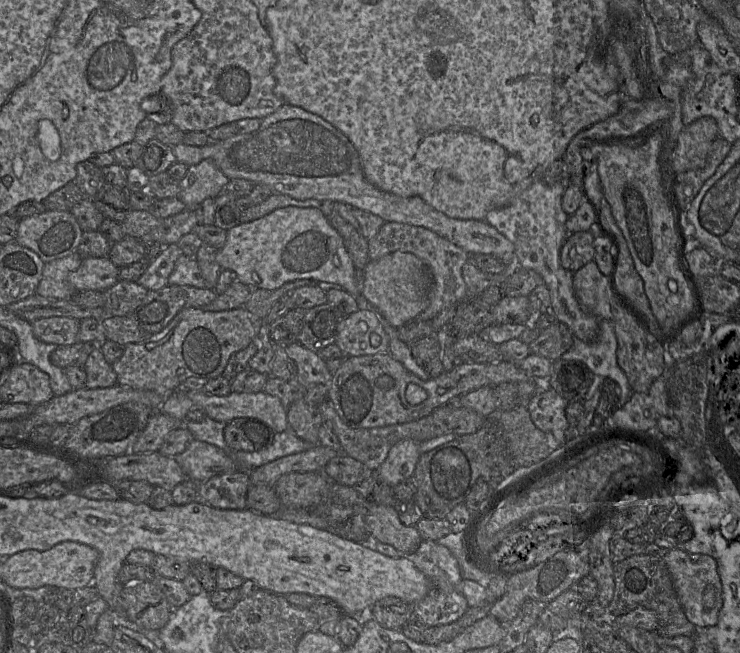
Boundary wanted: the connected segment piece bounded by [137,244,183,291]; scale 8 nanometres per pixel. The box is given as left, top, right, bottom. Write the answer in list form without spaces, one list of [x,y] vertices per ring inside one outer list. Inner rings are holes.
[[[177,244],[165,246],[139,277],[137,283],[148,291],[157,291],[168,286],[168,278],[181,256],[183,256],[183,253]]]

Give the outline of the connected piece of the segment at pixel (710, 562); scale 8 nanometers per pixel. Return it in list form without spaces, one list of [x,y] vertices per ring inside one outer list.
[[[681,547],[667,551],[663,559],[688,620],[698,629],[715,626],[723,605],[722,583],[716,560],[707,554],[690,553]]]

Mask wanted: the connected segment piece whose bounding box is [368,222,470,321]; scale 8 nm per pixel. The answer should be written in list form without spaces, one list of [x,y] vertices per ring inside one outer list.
[[[385,222],[378,233],[368,240],[369,261],[378,260],[397,251],[408,252],[417,256],[426,264],[432,276],[428,306],[416,319],[431,321],[442,310],[450,306],[457,306],[468,297],[462,268],[470,260],[470,254],[464,249],[429,229],[399,222]]]

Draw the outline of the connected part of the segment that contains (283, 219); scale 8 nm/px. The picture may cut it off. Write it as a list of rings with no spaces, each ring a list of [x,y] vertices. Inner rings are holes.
[[[288,206],[279,208],[266,216],[227,230],[225,245],[218,250],[216,261],[223,270],[231,270],[237,280],[249,286],[252,291],[277,290],[284,284],[296,280],[311,280],[325,289],[341,287],[356,300],[359,309],[377,314],[389,339],[389,353],[408,371],[421,380],[430,379],[430,375],[413,358],[409,344],[398,337],[398,328],[390,325],[379,311],[370,304],[361,293],[361,278],[344,245],[342,237],[331,226],[318,208]]]

